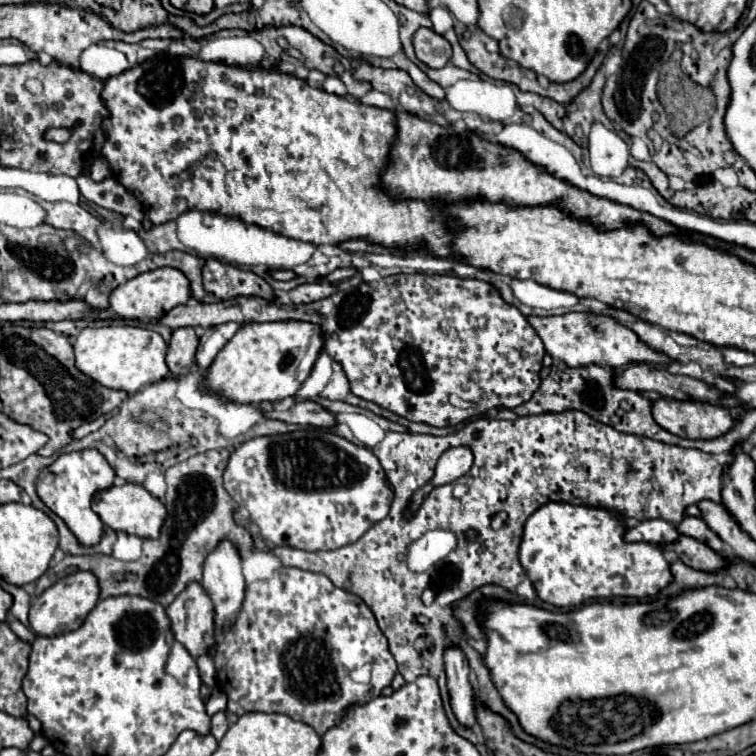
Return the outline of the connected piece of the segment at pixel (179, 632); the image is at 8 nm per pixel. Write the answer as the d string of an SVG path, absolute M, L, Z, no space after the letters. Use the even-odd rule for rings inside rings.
M199 584L187 586L167 608L175 638L197 658L211 648L211 600Z

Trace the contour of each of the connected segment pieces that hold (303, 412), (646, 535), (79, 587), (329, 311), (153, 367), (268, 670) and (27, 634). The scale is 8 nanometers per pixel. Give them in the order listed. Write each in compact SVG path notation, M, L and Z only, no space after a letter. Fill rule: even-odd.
M299 402L287 412L277 412L271 410L267 412L269 418L291 422L291 424L307 424L307 426L317 426L317 428L333 428L337 424L335 414L325 410L317 402Z
M647 520L627 530L627 542L649 542L649 544L673 544L679 534L673 524L665 520Z
M87 572L69 574L67 578L55 582L37 598L37 602L29 612L29 626L37 636L67 634L71 630L77 630L83 624L83 618L87 618L87 614L95 608L97 600L99 600L99 586L93 574Z
M397 274L397 276L387 276L381 278L379 282L363 282L357 288L351 290L339 290L335 292L331 298L323 298L319 302L311 302L311 304L281 304L281 302L271 302L265 298L247 298L247 296L237 296L237 298L229 298L229 300L219 300L219 302L211 302L211 304L201 304L197 300L189 300L187 304L175 306L169 312L165 312L157 322L165 324L169 328L179 328L179 326L203 326L203 328L211 328L211 326L219 326L225 322L239 322L239 324L251 324L251 322L285 322L285 320L299 320L299 322L311 322L317 324L321 328L323 334L323 350L341 364L349 384L351 384L351 392L363 400L375 402L381 408L395 412L401 418L407 418L409 422L425 422L431 426L457 426L469 418L475 416L483 416L493 408L517 408L523 402L531 400L531 396L539 390L541 386L541 378L539 378L539 370L541 370L541 362L545 356L543 350L543 342L539 338L539 334L535 332L535 328L527 322L527 318L519 312L517 306L507 304L499 290L495 286L491 286L489 282L483 280L469 280L469 278L457 278L457 276L429 276L429 274Z
M139 326L85 328L75 338L73 348L75 348L77 368L95 382L113 390L125 390L133 394L141 390L145 384L163 380L169 374L165 364L165 352L167 352L165 340L157 332Z
M277 568L269 580L259 580L259 582L247 584L247 594L245 594L243 610L239 614L239 622L235 624L235 630L231 630L231 634L227 634L227 638L223 638L223 646L219 646L219 650L215 650L215 658L213 660L215 660L215 668L217 668L217 680L219 680L217 684L227 694L227 712L237 714L237 716L243 716L243 714L249 714L249 712L267 712L267 714L281 712L281 714L291 716L293 720L299 720L299 722L309 724L319 736L323 736L327 730L331 730L333 726L337 726L341 722L341 716L349 710L349 706L353 706L353 704L363 706L369 700L381 696L381 690L385 686L389 686L391 680L393 680L393 676L397 674L397 664L395 664L395 660L393 660L393 656L389 652L387 638L379 630L379 626L377 626L371 610L365 606L365 602L359 596L337 588L325 574L307 572L307 570L299 570L299 568ZM367 662L373 666L371 682L369 684L357 684L357 682L353 682L349 678L349 670L361 668Z
M17 620L11 624L11 630L13 630L13 632L15 632L23 642L29 642L29 644L31 644L31 642L35 640L35 634L33 634L27 626L23 626L21 622L17 622Z

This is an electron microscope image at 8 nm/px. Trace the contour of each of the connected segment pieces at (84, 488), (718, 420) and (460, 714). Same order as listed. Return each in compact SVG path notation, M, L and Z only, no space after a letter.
M87 448L81 452L61 454L51 466L47 466L39 474L37 494L43 500L43 504L67 524L67 528L75 534L79 544L95 546L101 542L105 528L99 516L91 510L91 502L97 492L109 490L113 486L113 478L115 478L115 472L111 470L103 454L99 454L95 448Z
M663 400L653 402L653 414L659 426L679 438L689 440L713 440L735 428L737 420L723 406L703 402L679 402Z
M447 648L445 650L445 670L447 670L447 688L451 696L451 708L461 722L461 726L475 726L477 714L475 714L475 688L469 680L469 664L465 654L459 648Z

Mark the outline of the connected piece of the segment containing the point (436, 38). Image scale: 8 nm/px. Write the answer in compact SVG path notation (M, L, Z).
M429 28L415 32L413 46L417 58L429 68L443 68L451 58L451 44Z

